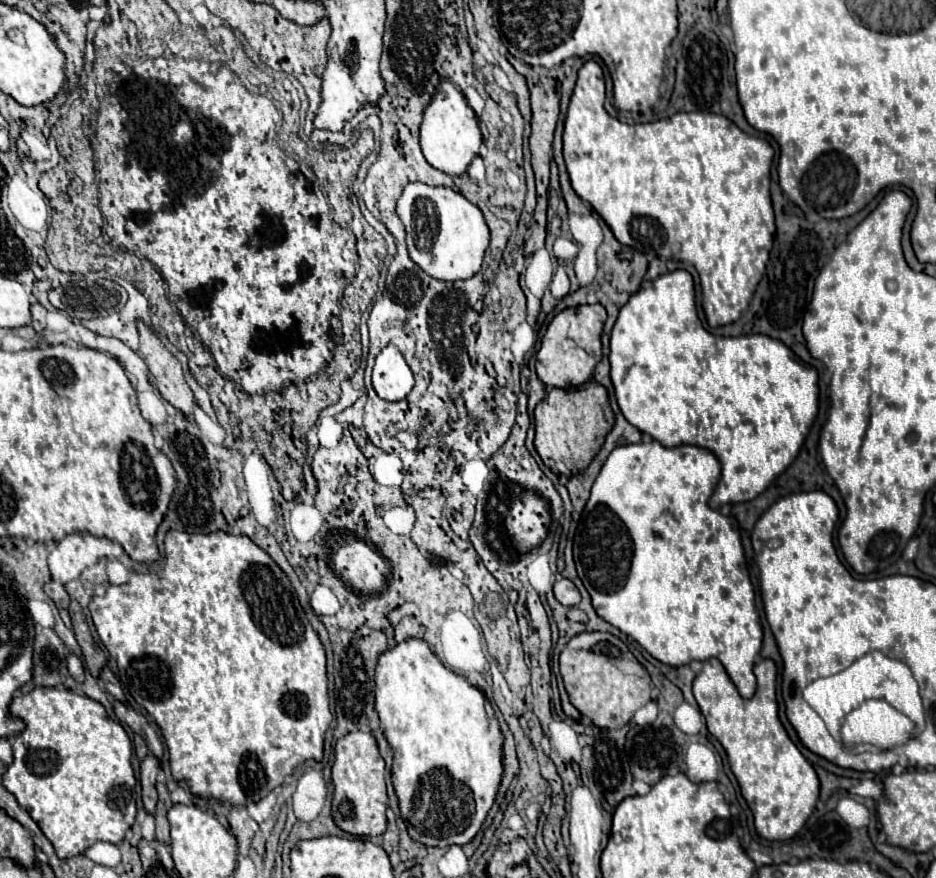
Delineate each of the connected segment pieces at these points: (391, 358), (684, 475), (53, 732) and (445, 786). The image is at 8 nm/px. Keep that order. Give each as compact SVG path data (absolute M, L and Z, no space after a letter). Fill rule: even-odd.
M393 343L383 347L373 367L373 387L377 395L385 401L399 401L409 395L413 385L413 373L401 351Z
M651 441L651 443L637 443L637 445L621 445L621 447L613 449L613 453L607 457L605 465L601 467L601 473L597 475L597 479L591 487L591 497L585 505L581 525L575 533L573 557L575 557L579 579L587 587L587 591L593 599L593 607L601 619L605 619L613 627L617 627L623 633L627 633L629 637L633 637L645 651L649 651L657 661L661 661L665 665L679 667L679 665L687 665L689 661L695 661L695 659L705 661L709 657L717 657L725 665L725 671L733 679L741 697L749 699L749 697L753 697L755 687L757 687L757 679L753 675L753 663L755 663L757 653L761 651L763 627L759 623L759 615L755 609L755 593L753 593L753 585L749 579L747 563L745 563L739 525L735 519L725 517L707 505L719 477L721 477L721 465L719 465L717 457L709 449L703 449L697 445L663 447L661 443Z
M35 687L31 693L13 699L11 713L25 721L25 729L13 737L13 763L3 773L3 785L53 843L57 857L71 859L97 841L121 843L135 821L133 751L125 729L107 715L99 701L57 687Z
M407 639L403 643L397 643L393 649L389 649L387 653L383 653L379 657L377 663L377 671L375 671L375 709L379 711L379 719L381 719L381 729L385 733L385 739L389 741L391 749L393 749L393 787L395 793L399 797L399 809L401 809L401 817L407 825L407 831L411 835L413 841L423 843L423 845L431 845L431 847L449 847L449 845L467 845L475 839L475 835L479 833L493 801L495 795L499 791L499 783L503 777L503 733L499 731L499 725L495 725L493 729L489 727L489 717L485 711L487 699L485 695L473 687L469 681L465 681L461 675L455 675L453 671L445 669L441 665L441 661L433 655L433 651L429 649L429 645L423 639Z

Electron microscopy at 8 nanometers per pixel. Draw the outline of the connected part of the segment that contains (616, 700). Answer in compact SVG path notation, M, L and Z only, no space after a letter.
M581 633L567 643L559 657L571 703L601 729L623 727L639 707L651 701L651 677L635 659L629 661L627 653L627 645L611 633Z

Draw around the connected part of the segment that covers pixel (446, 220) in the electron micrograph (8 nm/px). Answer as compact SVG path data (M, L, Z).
M409 183L397 201L397 215L407 231L407 249L411 259L431 277L459 281L473 277L481 269L483 253L489 245L489 227L477 205L461 193L425 183Z

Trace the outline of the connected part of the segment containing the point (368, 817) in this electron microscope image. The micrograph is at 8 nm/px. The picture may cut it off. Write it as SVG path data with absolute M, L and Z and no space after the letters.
M353 731L335 743L333 763L333 819L355 837L375 837L387 829L387 791L385 791L385 761L379 755L377 741L371 733Z

